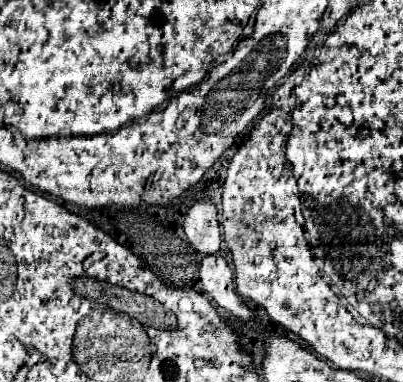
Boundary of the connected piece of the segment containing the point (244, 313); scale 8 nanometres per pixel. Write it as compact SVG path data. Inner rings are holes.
M206 256L200 262L200 282L204 292L212 298L212 302L238 316L240 320L250 320L254 314L232 288L232 278L232 268L222 256Z

